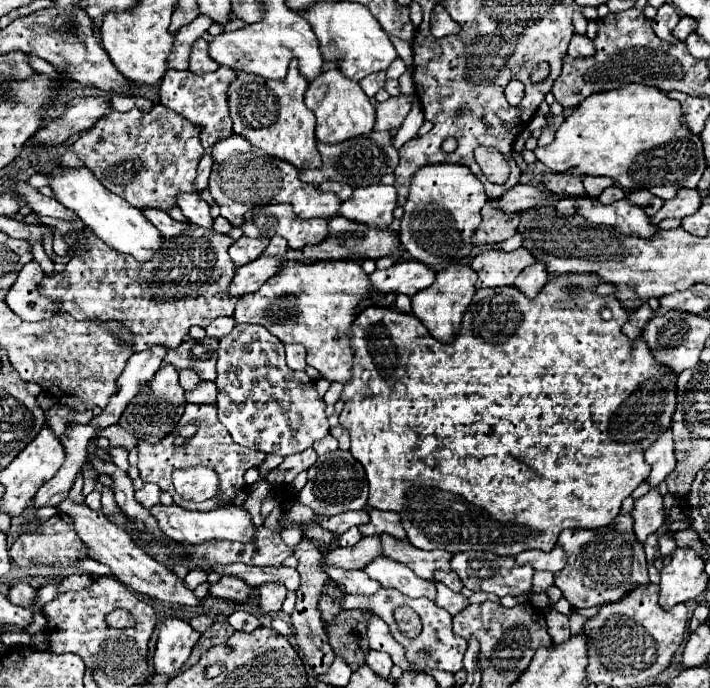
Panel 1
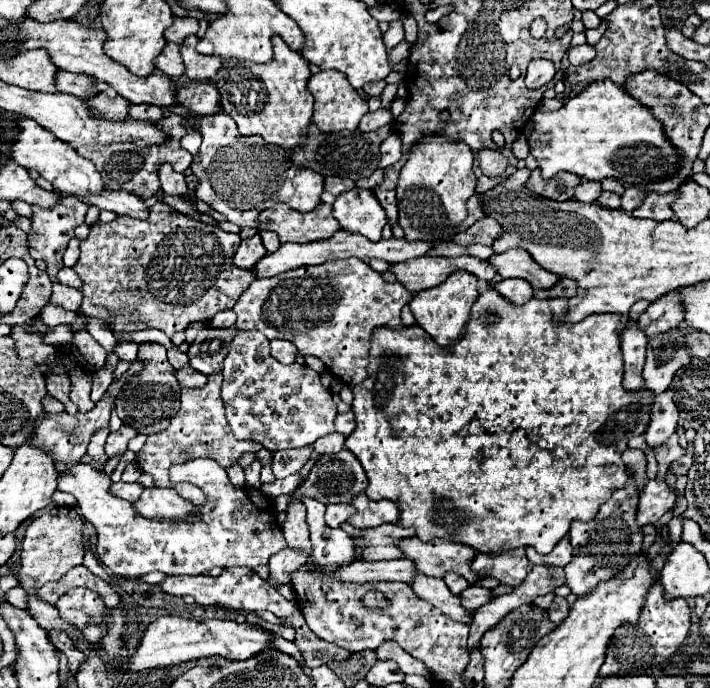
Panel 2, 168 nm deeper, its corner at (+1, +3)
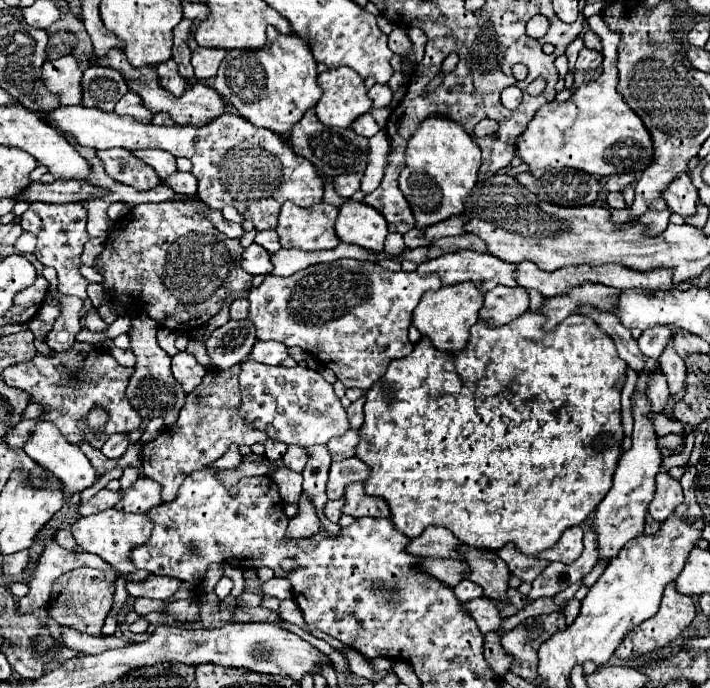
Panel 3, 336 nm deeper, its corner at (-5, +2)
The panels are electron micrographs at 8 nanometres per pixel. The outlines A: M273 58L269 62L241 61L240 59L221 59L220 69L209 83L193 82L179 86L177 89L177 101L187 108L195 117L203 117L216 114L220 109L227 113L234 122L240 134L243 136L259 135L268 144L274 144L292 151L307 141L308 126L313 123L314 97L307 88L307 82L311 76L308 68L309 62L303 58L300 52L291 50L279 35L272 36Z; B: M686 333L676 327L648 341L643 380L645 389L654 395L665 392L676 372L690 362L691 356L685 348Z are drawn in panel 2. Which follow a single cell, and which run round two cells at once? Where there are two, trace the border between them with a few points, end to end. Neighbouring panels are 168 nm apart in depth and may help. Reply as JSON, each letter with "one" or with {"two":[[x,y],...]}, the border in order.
{"A":{"two":[[210,81],[219,93],[221,108]]},"B":"one"}

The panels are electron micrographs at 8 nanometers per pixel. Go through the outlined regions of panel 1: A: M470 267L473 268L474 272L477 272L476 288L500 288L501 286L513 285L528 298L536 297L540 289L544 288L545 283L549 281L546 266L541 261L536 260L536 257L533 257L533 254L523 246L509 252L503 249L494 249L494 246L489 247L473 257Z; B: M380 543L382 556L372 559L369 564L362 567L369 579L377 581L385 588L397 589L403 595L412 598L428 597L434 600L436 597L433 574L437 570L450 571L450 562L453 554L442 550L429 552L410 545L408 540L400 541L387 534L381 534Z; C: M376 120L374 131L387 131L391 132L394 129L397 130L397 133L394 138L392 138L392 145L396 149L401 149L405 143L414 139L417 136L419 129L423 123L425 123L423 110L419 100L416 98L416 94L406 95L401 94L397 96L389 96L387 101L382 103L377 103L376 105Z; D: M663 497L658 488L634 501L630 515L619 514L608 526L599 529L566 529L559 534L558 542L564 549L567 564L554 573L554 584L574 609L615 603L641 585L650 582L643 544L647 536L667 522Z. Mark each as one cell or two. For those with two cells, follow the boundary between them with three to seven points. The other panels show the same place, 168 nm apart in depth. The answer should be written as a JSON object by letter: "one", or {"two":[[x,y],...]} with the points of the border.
{"A":{"two":[[536,260],[529,264],[512,281],[513,284]]},"B":{"two":[[382,556],[388,556],[397,562],[401,562],[418,576],[432,580]]},"C":{"two":[[416,99],[402,120],[398,130]]},"D":{"two":[[630,514],[634,535],[642,544]]}}

